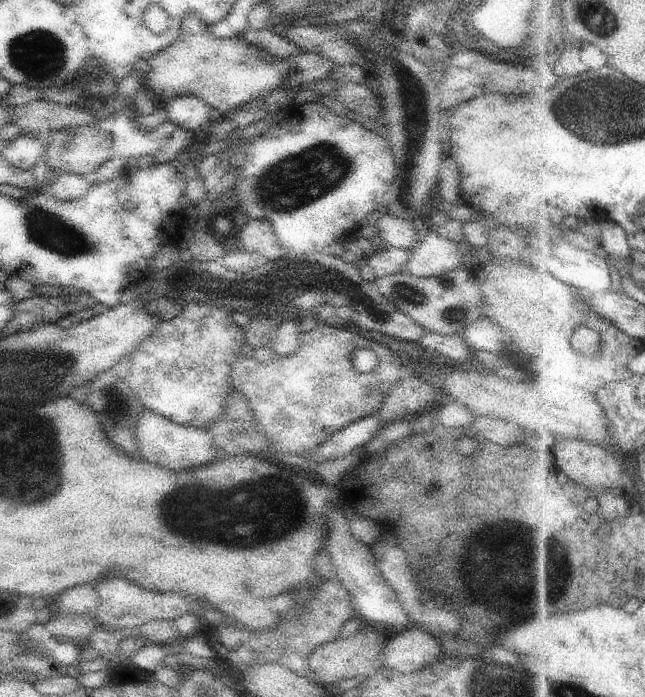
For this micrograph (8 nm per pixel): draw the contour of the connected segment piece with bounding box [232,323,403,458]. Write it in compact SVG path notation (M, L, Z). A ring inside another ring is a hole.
M321 323L318 328L303 332L300 348L290 356L273 356L268 362L258 362L256 357L238 359L232 366L232 386L250 404L255 413L256 423L269 441L269 452L272 454L298 454L309 458L310 452L328 440L330 435L346 428L349 424L367 416L376 416L388 393L400 380L402 375L402 361L398 354L390 348L382 346L371 339L366 339L352 332L348 326L334 326ZM366 347L374 350L380 359L380 372L368 374L354 368L354 352L356 348Z

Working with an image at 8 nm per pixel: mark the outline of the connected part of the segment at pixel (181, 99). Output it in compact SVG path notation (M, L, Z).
M176 96L166 102L167 116L169 119L184 130L193 132L202 126L211 128L210 108L204 100L197 96Z

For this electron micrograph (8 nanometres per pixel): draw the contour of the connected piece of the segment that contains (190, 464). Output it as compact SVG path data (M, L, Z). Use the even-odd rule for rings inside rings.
M146 408L138 416L136 442L138 442L140 454L146 460L160 464L160 466L164 466L172 472L184 472L184 470L191 468L200 468L200 466L212 464L212 462L216 462L216 460L225 456L224 452L216 446L212 434L207 429L176 424L173 420L164 418L164 416L152 412L149 408Z

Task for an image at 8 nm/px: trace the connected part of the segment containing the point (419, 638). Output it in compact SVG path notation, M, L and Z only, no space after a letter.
M410 628L388 638L382 660L388 668L410 674L434 664L440 654L440 642L432 634L420 628Z

